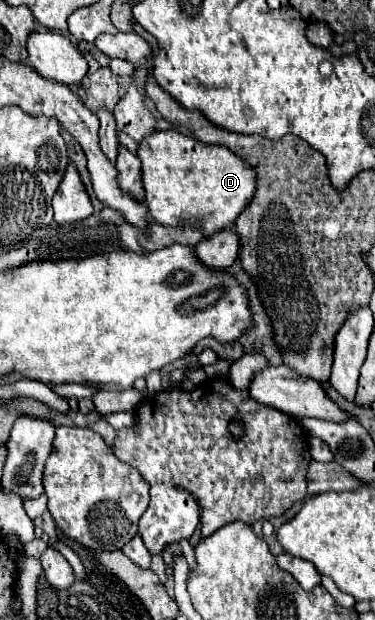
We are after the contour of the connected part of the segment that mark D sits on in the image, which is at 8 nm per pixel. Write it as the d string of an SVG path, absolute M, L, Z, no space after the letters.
M176 130L152 132L148 140L142 140L138 144L136 156L142 162L142 184L146 190L146 206L150 210L150 216L162 226L192 224L194 228L204 228L204 236L210 236L216 230L234 224L238 214L250 202L256 188L256 178L252 168L236 154L232 154L226 146L208 146Z

